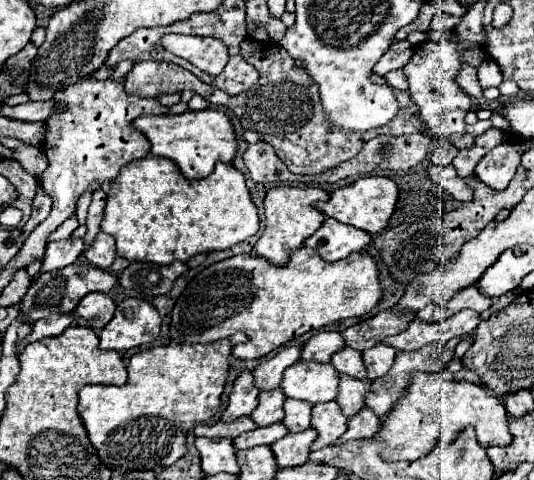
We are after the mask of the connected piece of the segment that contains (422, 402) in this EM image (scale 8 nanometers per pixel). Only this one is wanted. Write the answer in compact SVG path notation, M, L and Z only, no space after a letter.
M412 374L412 384L406 396L394 406L386 422L376 434L388 448L382 452L386 460L414 462L434 450L434 444L456 440L464 428L472 426L476 438L484 448L510 446L512 434L508 430L508 412L494 392L472 382L446 380L440 374Z

